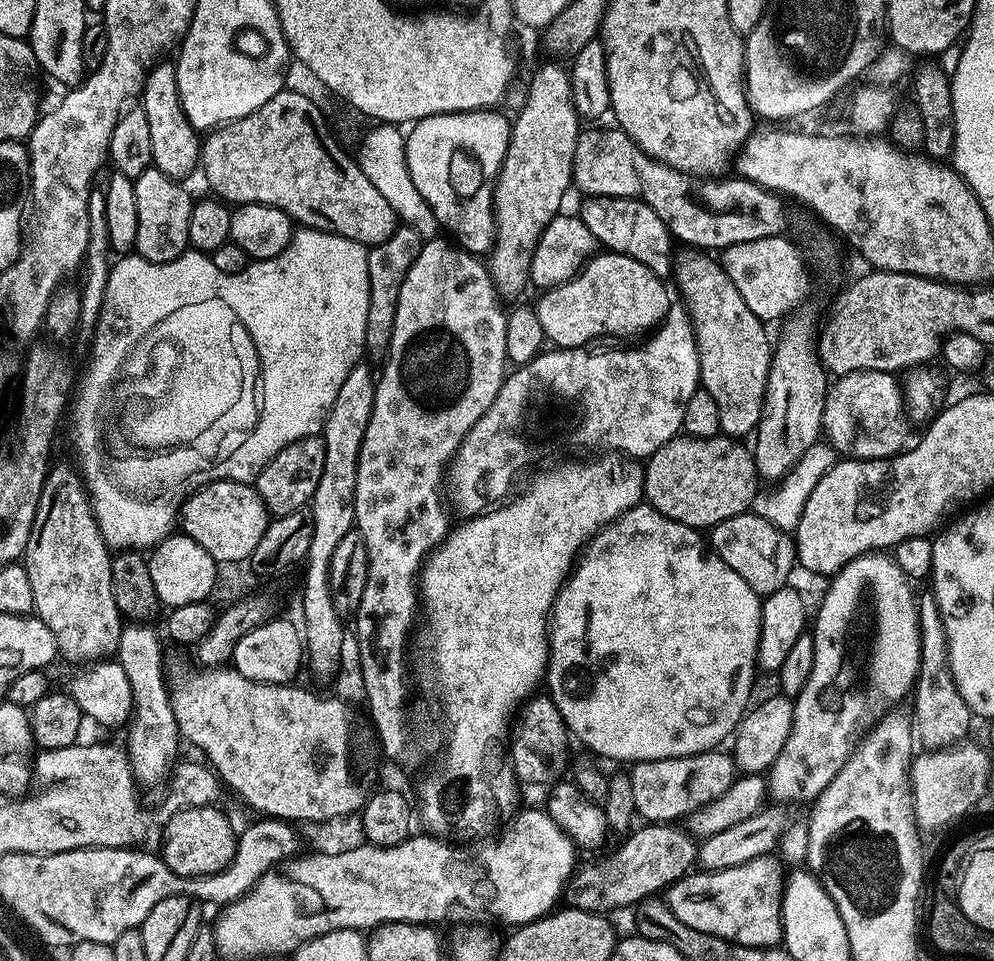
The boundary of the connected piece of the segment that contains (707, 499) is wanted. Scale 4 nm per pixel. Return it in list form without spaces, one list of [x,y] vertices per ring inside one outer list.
[[[681,434],[666,442],[654,455],[647,457],[643,465],[643,499],[666,518],[697,530],[711,530],[718,522],[726,522],[726,518],[741,516],[753,507],[758,477],[753,453],[740,444],[743,443],[723,434],[708,440]]]

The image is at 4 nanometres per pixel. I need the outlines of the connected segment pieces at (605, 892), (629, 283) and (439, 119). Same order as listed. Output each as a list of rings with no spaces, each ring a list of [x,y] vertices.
[[[660,822],[655,826],[644,826],[641,832],[633,831],[624,841],[616,858],[616,876],[609,878],[608,882],[602,882],[600,868],[596,864],[588,865],[584,870],[579,869],[575,875],[575,883],[583,884],[578,887],[573,905],[587,912],[599,912],[606,914],[612,908],[624,908],[627,904],[639,905],[645,898],[652,898],[657,895],[656,891],[667,889],[668,885],[681,880],[683,876],[689,875],[698,864],[698,844],[691,831],[680,829],[680,826],[673,826],[668,822]]]
[[[600,250],[571,280],[547,289],[534,304],[534,311],[545,337],[557,349],[584,348],[599,336],[636,336],[655,329],[668,313],[670,297],[664,284],[642,262],[620,252]]]
[[[484,110],[443,112],[437,116],[427,116],[415,121],[406,132],[406,171],[413,179],[414,186],[429,204],[430,210],[434,212],[434,218],[437,219],[439,227],[444,232],[448,231],[447,235],[463,251],[473,254],[491,253],[496,238],[494,189],[508,149],[510,124],[507,119],[499,120],[498,117],[492,115],[496,114],[489,114]]]

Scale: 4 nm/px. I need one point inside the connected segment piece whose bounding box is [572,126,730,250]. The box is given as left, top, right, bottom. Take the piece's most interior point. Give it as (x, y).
(607, 162)

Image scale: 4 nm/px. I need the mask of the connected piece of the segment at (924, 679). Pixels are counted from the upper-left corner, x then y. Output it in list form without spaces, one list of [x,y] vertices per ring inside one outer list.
[[[924,590],[918,596],[918,615],[920,618],[920,670],[914,685],[914,697],[916,696],[916,720],[914,716],[914,732],[924,743],[928,750],[945,748],[957,742],[963,741],[968,732],[968,727],[974,723],[972,712],[966,706],[962,694],[952,677],[952,670],[948,665],[948,639],[946,638],[946,626],[942,622],[942,614],[938,610],[936,596],[931,590]]]

